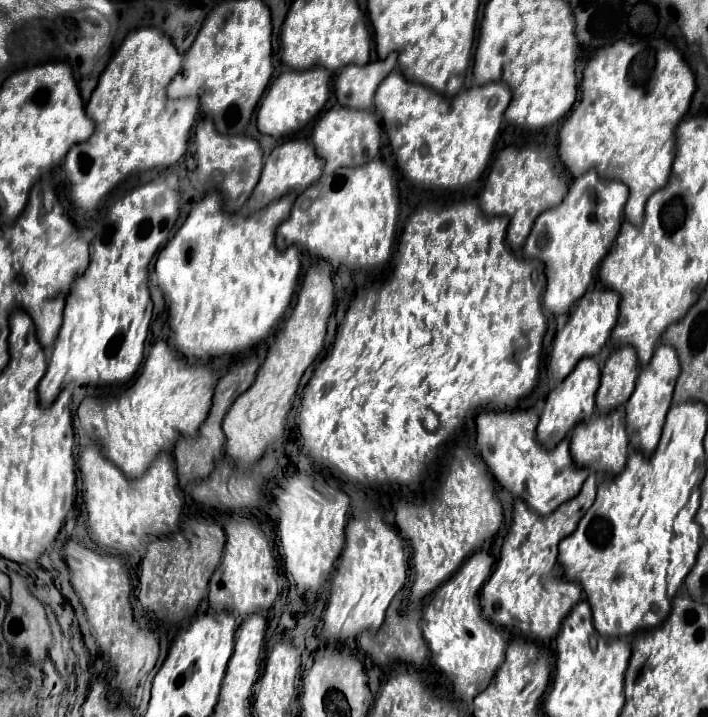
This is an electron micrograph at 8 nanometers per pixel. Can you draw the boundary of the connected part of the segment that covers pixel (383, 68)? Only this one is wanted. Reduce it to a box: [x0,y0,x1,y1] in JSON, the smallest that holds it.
[335,54,397,108]

